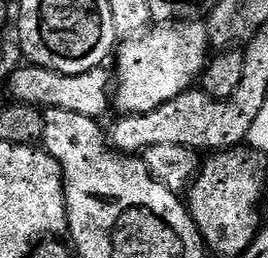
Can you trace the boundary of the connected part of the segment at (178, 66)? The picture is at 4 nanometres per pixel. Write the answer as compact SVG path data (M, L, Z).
M173 22L156 26L137 40L121 43L114 72L114 104L124 114L141 116L189 91L209 63L210 41L204 22Z

